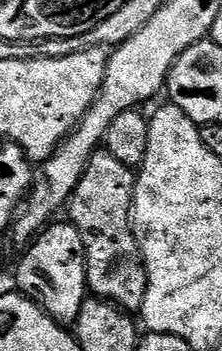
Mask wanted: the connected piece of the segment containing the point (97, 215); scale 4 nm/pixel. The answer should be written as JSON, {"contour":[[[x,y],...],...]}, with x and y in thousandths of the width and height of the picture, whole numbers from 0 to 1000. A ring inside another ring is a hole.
{"contour":[[[446,422],[396,456],[396,479],[378,501],[360,501],[360,524],[324,547],[306,578],[311,630],[360,661],[387,709],[387,812],[401,835],[432,849],[464,849],[514,872],[572,889],[635,886],[649,843],[667,832],[667,786],[658,755],[640,746],[640,721],[586,641],[586,595],[604,567],[608,487],[577,467],[541,467],[523,444],[505,444],[473,422]]]}

